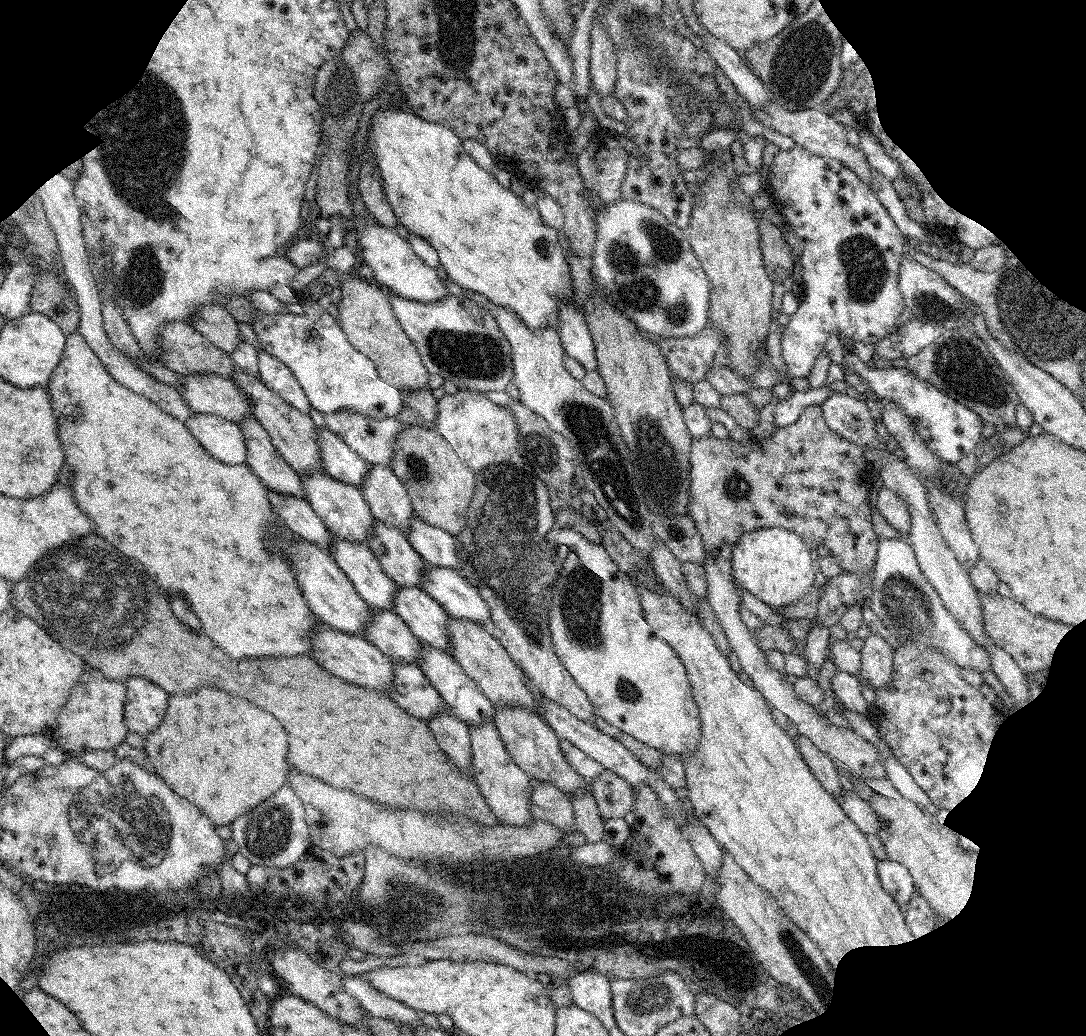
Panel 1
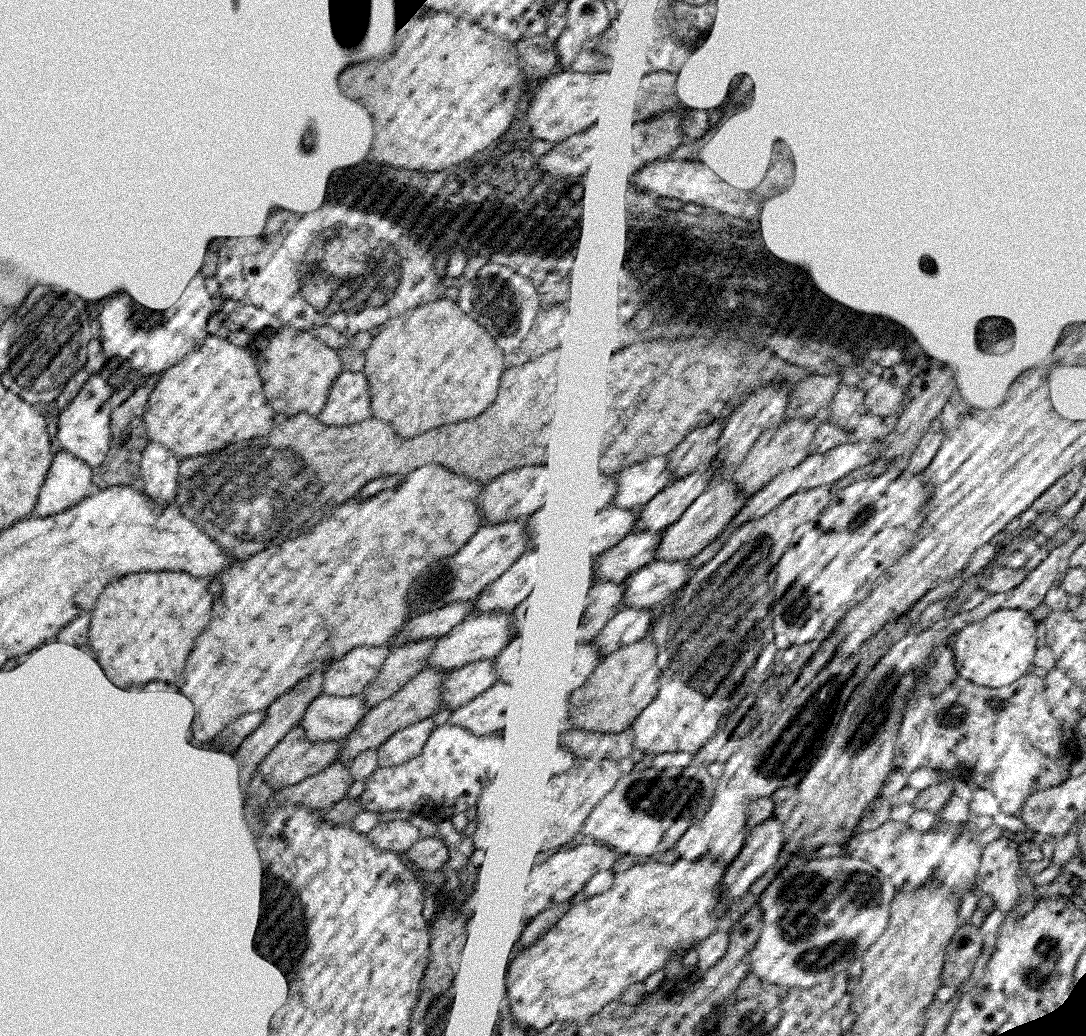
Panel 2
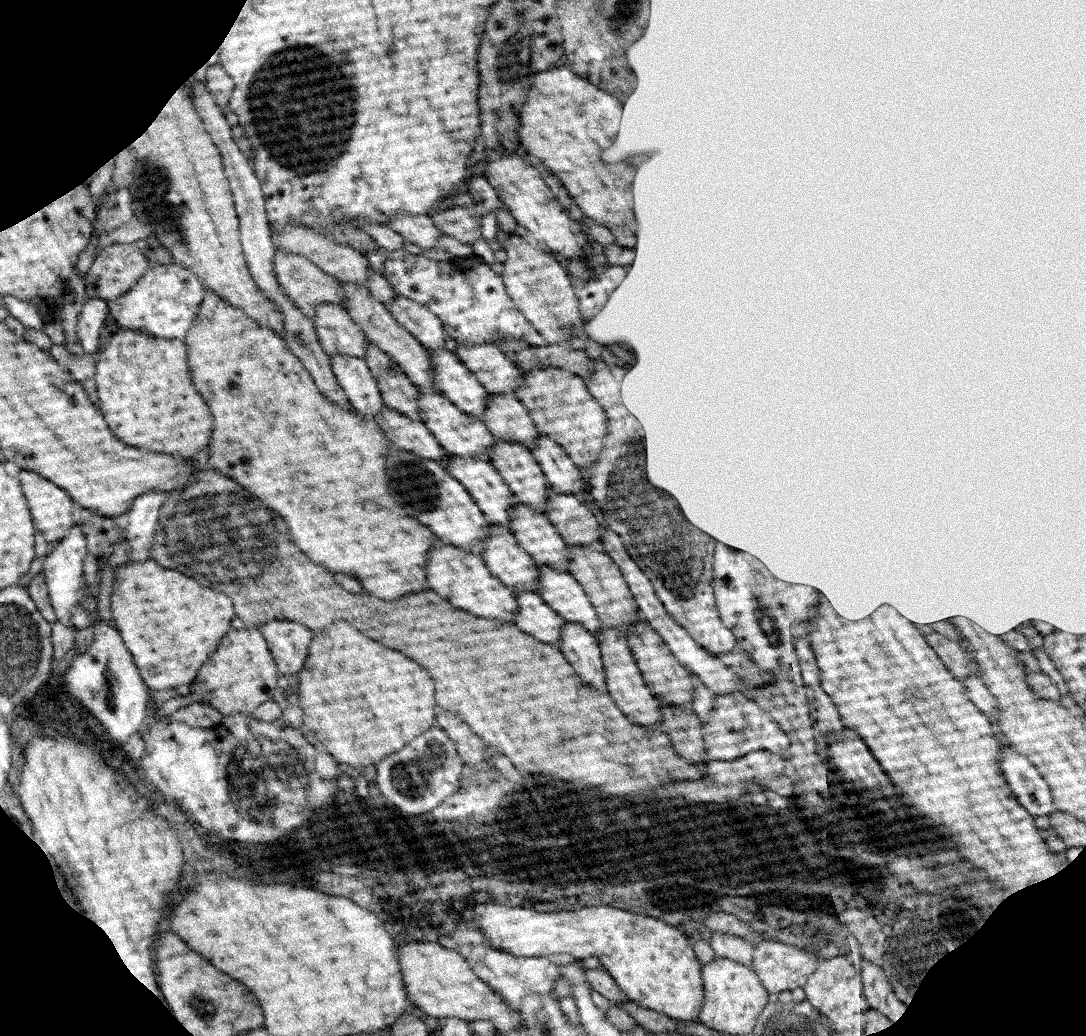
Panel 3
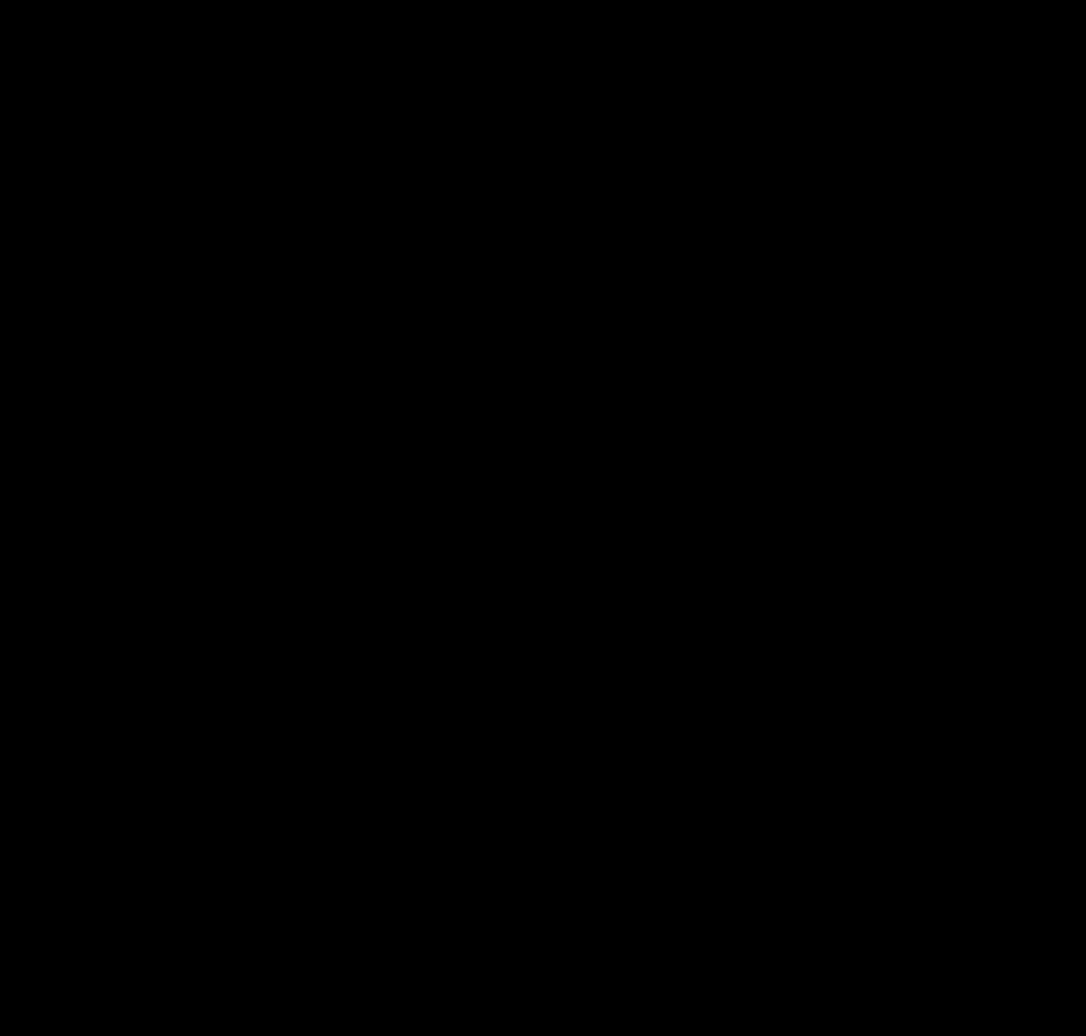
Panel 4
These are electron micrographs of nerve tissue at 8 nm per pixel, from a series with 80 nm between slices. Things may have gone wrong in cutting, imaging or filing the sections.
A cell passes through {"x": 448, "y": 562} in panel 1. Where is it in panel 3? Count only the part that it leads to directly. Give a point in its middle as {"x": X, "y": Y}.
{"x": 562, "y": 475}

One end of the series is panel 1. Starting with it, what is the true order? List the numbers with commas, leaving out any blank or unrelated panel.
1, 2, 3

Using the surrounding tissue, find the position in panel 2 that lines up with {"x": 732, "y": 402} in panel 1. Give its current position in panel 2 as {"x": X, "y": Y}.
{"x": 932, "y": 806}

